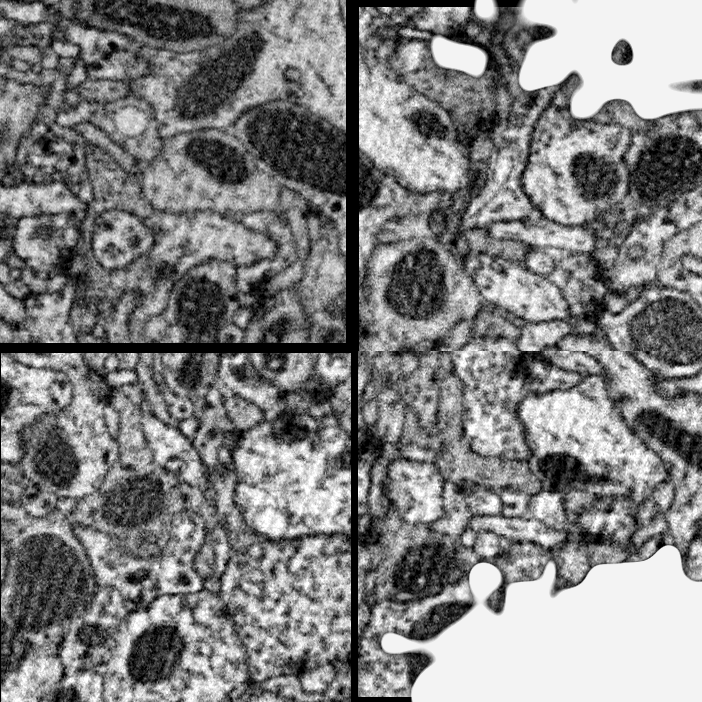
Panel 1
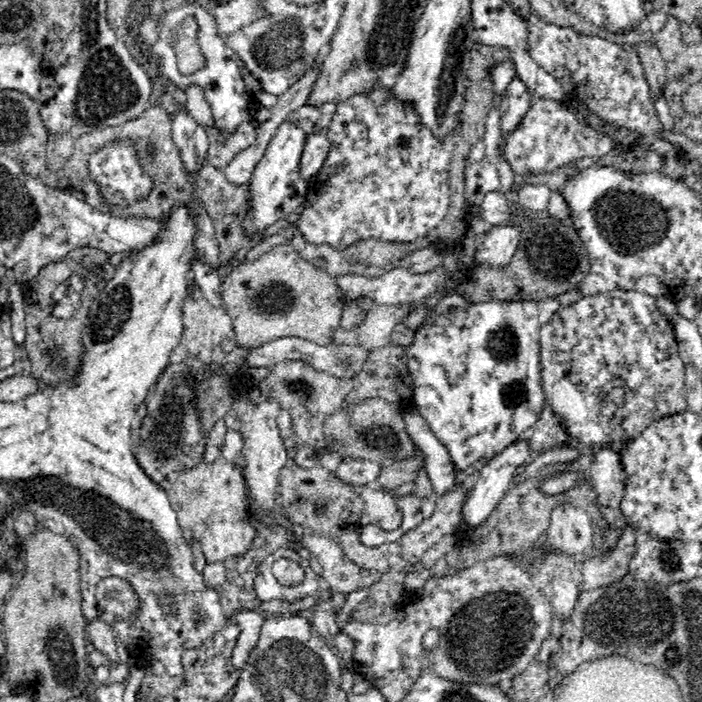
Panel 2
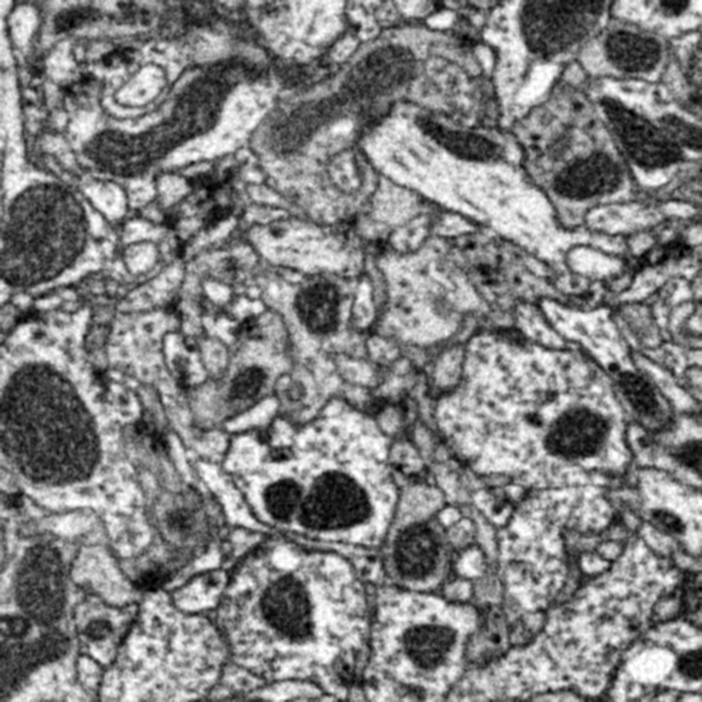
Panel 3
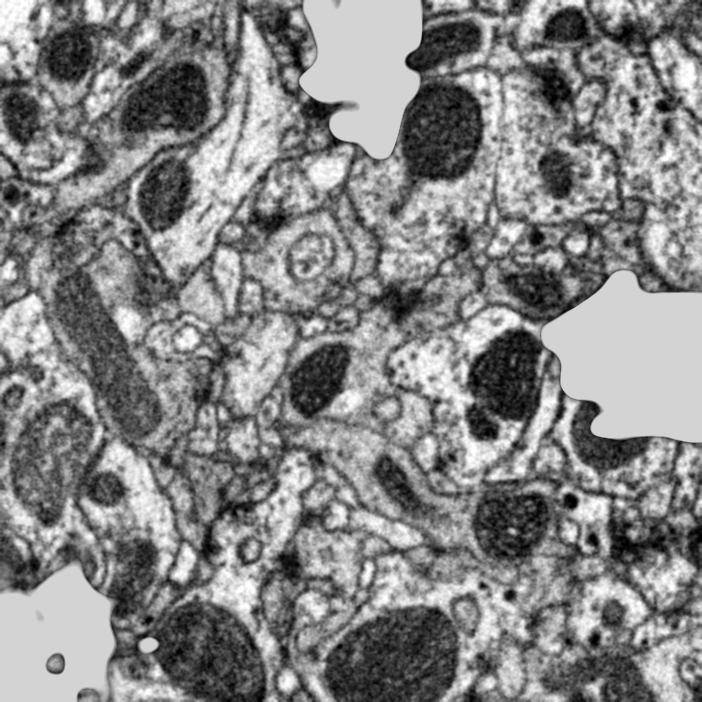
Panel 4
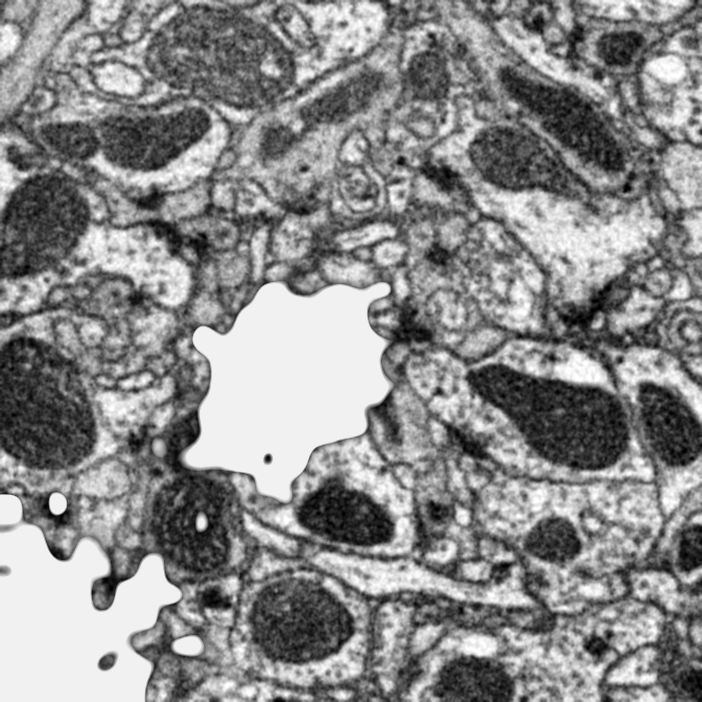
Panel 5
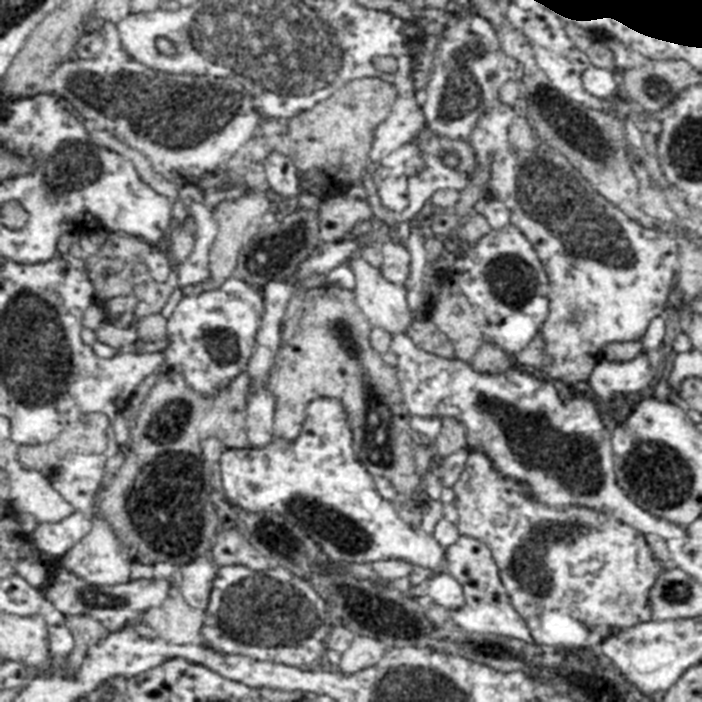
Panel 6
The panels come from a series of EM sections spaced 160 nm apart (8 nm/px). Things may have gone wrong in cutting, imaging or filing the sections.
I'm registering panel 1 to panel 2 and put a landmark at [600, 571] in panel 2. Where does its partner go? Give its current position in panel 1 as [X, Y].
[95, 562]

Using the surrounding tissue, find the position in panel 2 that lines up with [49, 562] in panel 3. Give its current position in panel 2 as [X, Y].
[608, 615]

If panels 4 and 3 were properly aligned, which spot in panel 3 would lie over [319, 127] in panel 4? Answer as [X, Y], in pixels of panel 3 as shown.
[572, 304]

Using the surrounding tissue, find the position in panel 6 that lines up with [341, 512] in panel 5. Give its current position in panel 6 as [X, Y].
[316, 508]

